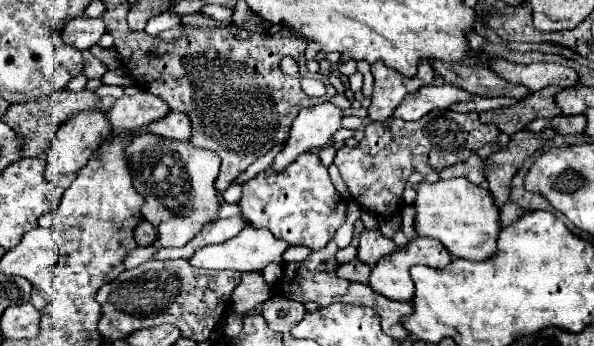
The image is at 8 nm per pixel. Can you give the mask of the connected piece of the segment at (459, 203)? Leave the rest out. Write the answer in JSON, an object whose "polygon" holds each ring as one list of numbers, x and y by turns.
{"polygon":[[466,178,438,180,438,182,420,182,414,186,414,230,418,236,430,236,444,244,452,258,466,258,482,262,496,252,496,238,500,232,498,226,498,206,494,204,490,192,472,184]]}

